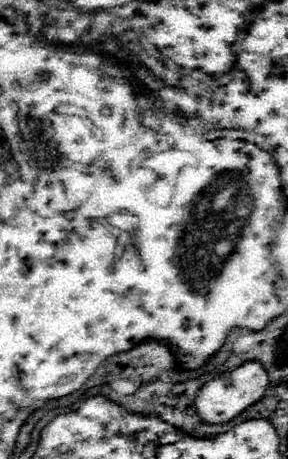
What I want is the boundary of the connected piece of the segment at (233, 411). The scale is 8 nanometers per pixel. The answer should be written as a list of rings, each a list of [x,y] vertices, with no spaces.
[[[244,363],[234,371],[228,371],[216,379],[212,379],[210,383],[206,383],[198,395],[196,395],[196,413],[200,415],[200,419],[208,425],[218,425],[218,423],[228,423],[234,417],[238,417],[242,411],[246,411],[248,407],[252,407],[254,403],[258,403],[264,397],[270,387],[266,371],[262,369],[260,363]]]

